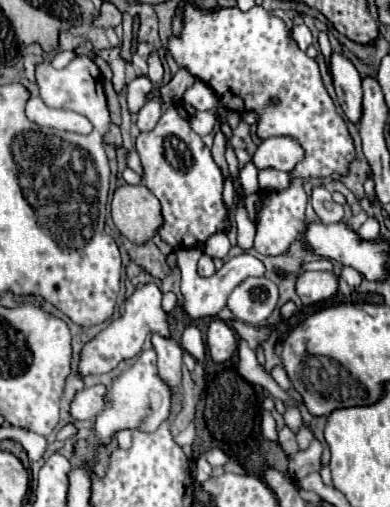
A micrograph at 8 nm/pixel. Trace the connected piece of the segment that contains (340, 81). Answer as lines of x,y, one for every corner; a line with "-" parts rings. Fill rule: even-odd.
332,54
332,78
338,104
346,118
358,126
358,120
362,118
362,80
352,62
342,54

